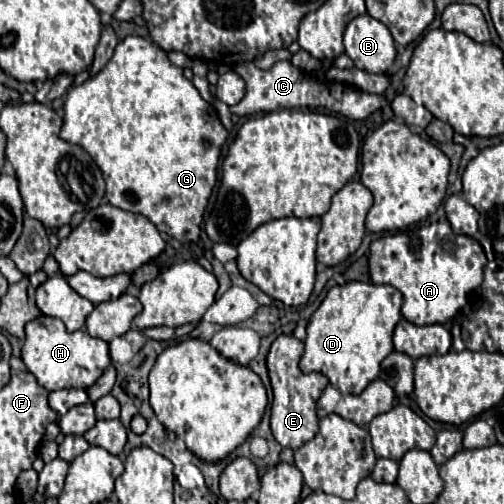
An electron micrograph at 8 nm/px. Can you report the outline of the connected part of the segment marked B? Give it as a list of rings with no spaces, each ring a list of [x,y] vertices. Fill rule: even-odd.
[[[367,13],[349,21],[343,45],[355,67],[369,73],[385,73],[397,55],[389,29]]]

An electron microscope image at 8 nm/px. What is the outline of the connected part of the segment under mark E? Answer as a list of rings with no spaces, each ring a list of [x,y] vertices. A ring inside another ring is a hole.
[[[279,335],[267,355],[267,369],[273,389],[271,405],[271,431],[273,437],[289,449],[301,447],[305,441],[313,439],[317,433],[317,413],[315,405],[323,389],[329,385],[329,379],[323,373],[301,373],[297,363],[303,355],[303,343],[293,335]]]

